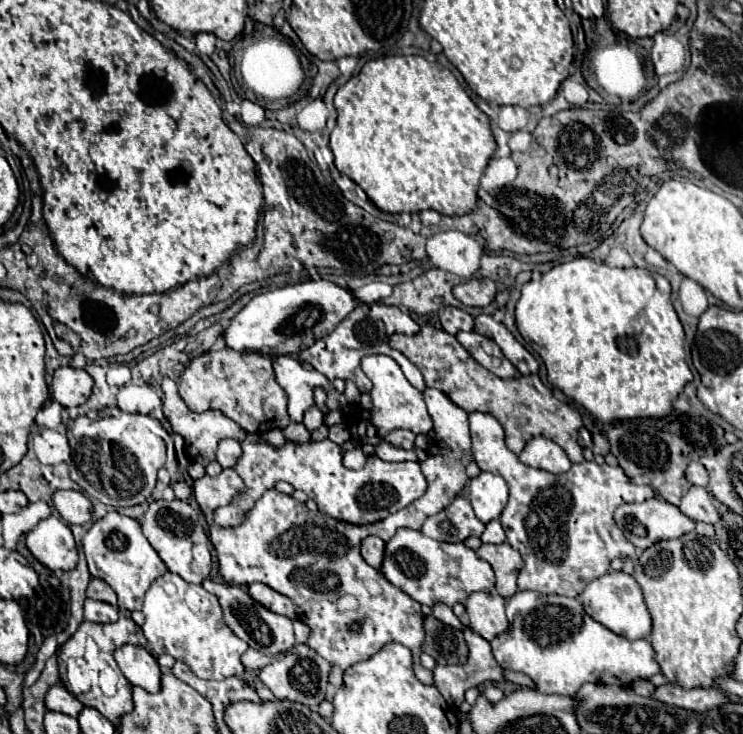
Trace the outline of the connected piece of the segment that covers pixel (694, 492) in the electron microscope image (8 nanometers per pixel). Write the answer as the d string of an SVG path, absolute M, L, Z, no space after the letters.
M693 485L687 491L687 495L681 499L679 509L693 521L703 521L703 523L711 523L711 525L715 525L719 521L719 515L713 507L713 497L703 487Z

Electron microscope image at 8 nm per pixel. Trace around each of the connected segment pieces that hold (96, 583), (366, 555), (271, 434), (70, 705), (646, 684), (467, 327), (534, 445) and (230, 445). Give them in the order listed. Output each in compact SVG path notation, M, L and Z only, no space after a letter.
M91 579L89 587L87 587L87 597L95 599L95 601L105 601L105 603L117 605L115 591L103 579Z
M367 537L361 543L363 559L375 569L379 569L383 565L383 551L385 551L385 543L379 537Z
M267 429L267 431L259 433L259 437L265 439L267 443L271 443L271 447L283 447L283 443L285 443L281 429Z
M53 685L47 695L45 695L45 707L49 711L59 711L71 717L77 717L83 709L83 705L75 699L75 695L71 695L63 685Z
M639 680L631 684L631 688L637 695L650 697L655 690L655 686L648 680Z
M445 307L439 315L439 321L443 329L451 335L457 335L459 331L471 331L473 329L473 317L457 307Z
M543 437L529 439L517 457L529 467L545 469L549 473L565 473L571 467L567 453L555 441Z
M223 439L217 449L217 463L223 469L235 467L235 463L239 461L239 455L241 455L241 445L235 439Z

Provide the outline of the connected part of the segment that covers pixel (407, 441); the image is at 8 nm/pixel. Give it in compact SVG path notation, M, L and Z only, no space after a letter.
M395 429L391 433L387 433L387 443L401 447L401 449L413 449L415 443L415 433L407 431L407 429Z

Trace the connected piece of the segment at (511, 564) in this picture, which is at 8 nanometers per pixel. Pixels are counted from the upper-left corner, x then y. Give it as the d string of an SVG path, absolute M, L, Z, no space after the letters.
M509 543L501 545L481 545L477 555L491 563L495 577L497 577L497 593L509 599L517 591L517 573L523 567L523 559L519 551L515 551Z

